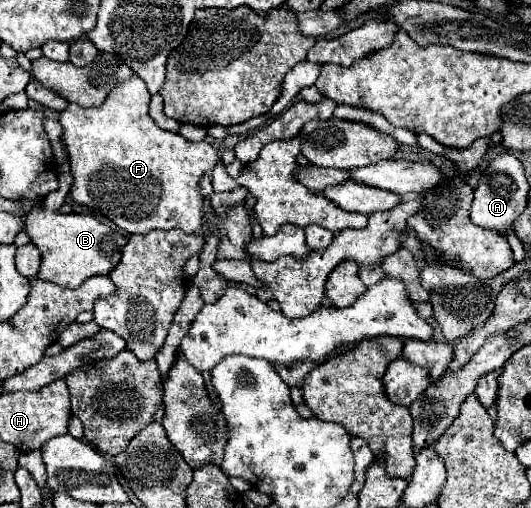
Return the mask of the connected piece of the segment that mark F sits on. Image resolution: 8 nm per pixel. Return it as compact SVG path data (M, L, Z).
M131 76L115 86L103 104L93 108L69 104L61 112L61 140L73 174L69 194L73 202L99 210L127 234L173 228L199 234L203 222L199 182L215 168L217 150L209 142L187 142L181 134L161 130L147 112L149 98L141 78Z

